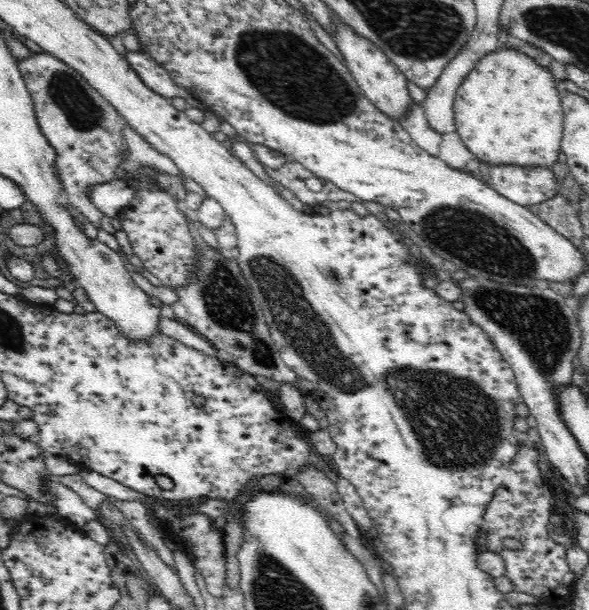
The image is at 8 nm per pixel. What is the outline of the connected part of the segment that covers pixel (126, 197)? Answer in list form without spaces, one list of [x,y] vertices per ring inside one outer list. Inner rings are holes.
[[[123,179],[96,184],[89,189],[87,195],[104,215],[118,220],[118,214],[130,207],[130,202],[135,198],[132,189],[128,188]]]

